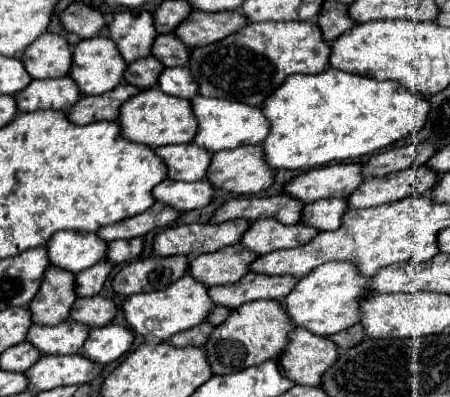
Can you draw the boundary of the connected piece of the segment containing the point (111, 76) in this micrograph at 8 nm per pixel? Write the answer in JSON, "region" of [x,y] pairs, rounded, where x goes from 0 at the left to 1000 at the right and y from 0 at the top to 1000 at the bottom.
{"region":[[[240,93],[187,98],[164,118],[156,194],[169,204],[178,234],[222,239],[253,224],[271,204],[280,174],[258,113]]]}

